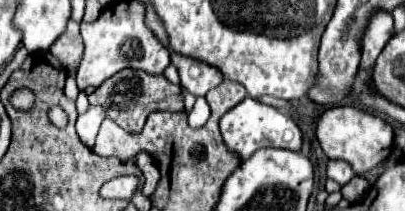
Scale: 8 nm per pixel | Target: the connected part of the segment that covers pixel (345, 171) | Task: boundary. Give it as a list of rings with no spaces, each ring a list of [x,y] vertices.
[[[329,160],[327,176],[333,178],[335,182],[339,182],[341,186],[345,186],[355,176],[355,172],[353,172],[351,164],[345,164],[345,160]]]

